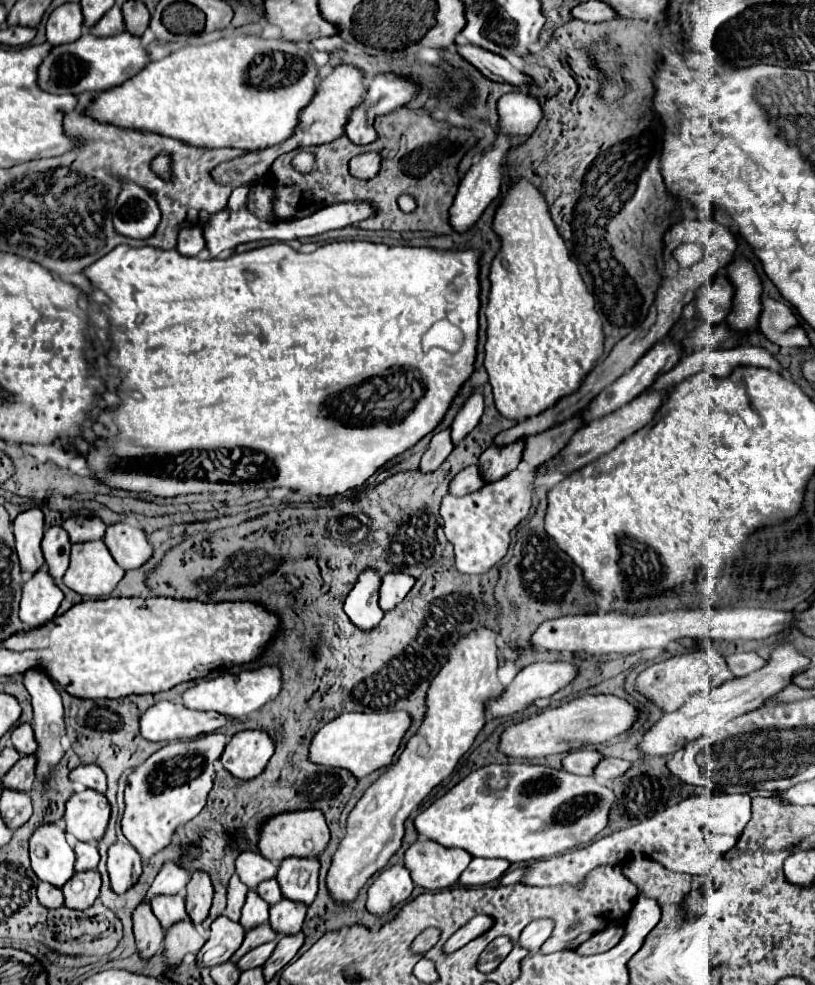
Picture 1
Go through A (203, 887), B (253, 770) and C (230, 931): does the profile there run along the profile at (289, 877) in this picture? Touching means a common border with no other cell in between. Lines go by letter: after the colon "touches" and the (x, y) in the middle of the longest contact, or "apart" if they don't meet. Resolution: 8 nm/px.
A: apart
B: apart
C: apart

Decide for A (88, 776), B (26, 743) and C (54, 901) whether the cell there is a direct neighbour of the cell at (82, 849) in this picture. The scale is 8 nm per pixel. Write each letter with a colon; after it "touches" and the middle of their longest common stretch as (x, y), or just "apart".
A: apart
B: apart
C: apart

